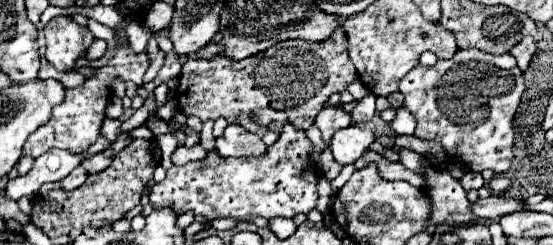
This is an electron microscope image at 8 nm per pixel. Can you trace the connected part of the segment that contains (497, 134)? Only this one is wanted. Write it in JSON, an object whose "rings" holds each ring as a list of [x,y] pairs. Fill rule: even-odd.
{"rings":[[[465,49],[431,67],[419,63],[401,79],[399,91],[405,97],[403,107],[417,121],[415,137],[441,143],[447,157],[457,159],[469,171],[491,169],[501,175],[511,169],[513,117],[525,91],[523,73],[511,53],[491,55]]]}

